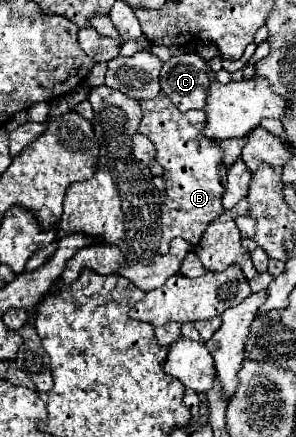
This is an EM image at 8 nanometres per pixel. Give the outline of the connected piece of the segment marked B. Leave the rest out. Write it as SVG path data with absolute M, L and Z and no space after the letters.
M159 95L157 99L151 101L141 101L141 109L143 109L143 119L139 125L139 133L147 135L151 139L151 143L155 145L155 161L163 167L163 181L165 181L165 203L163 203L163 215L161 215L161 229L163 229L163 239L161 239L161 249L159 253L167 253L169 251L169 243L175 237L185 239L187 243L191 243L191 247L197 247L205 229L225 211L223 209L223 193L227 189L227 169L223 165L223 151L219 147L217 141L209 139L203 135L205 129L205 111L187 111L181 113L167 95Z

